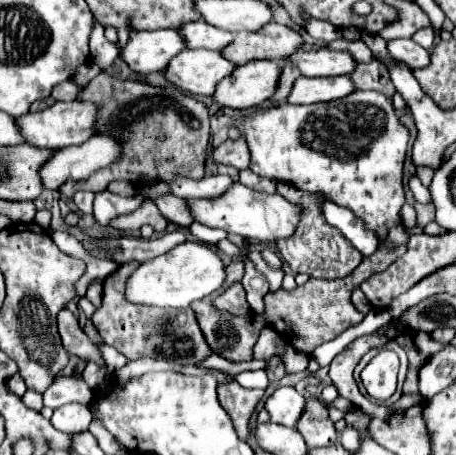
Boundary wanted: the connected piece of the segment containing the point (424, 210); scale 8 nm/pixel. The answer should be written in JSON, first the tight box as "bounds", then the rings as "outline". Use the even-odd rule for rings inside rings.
{"bounds":[407,203,435,235],"outline":[[[415,203],[415,211],[417,211],[417,223],[415,223],[415,227],[407,227],[409,235],[421,233],[425,229],[425,225],[431,223],[435,218],[435,207],[433,203],[427,203],[427,205]]]}

